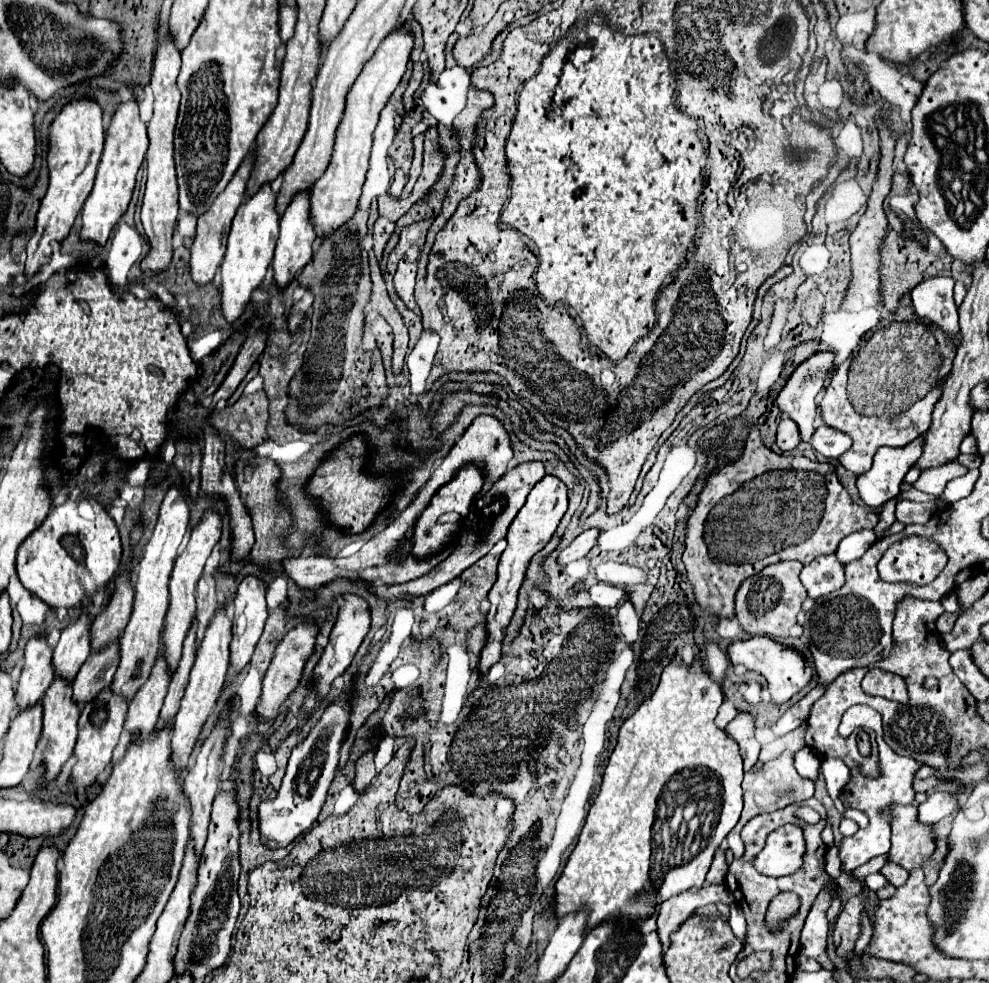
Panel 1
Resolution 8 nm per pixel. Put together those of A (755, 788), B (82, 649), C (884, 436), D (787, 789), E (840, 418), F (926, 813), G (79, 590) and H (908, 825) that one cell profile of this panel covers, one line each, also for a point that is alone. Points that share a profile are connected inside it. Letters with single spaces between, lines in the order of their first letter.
A D
B
C E
F
G
H

